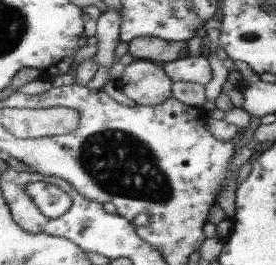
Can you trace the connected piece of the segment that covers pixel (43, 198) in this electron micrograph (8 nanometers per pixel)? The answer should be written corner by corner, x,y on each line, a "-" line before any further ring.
37,181
37,183
31,183
27,191
46,217
63,217
74,207
73,196
61,186
46,181

